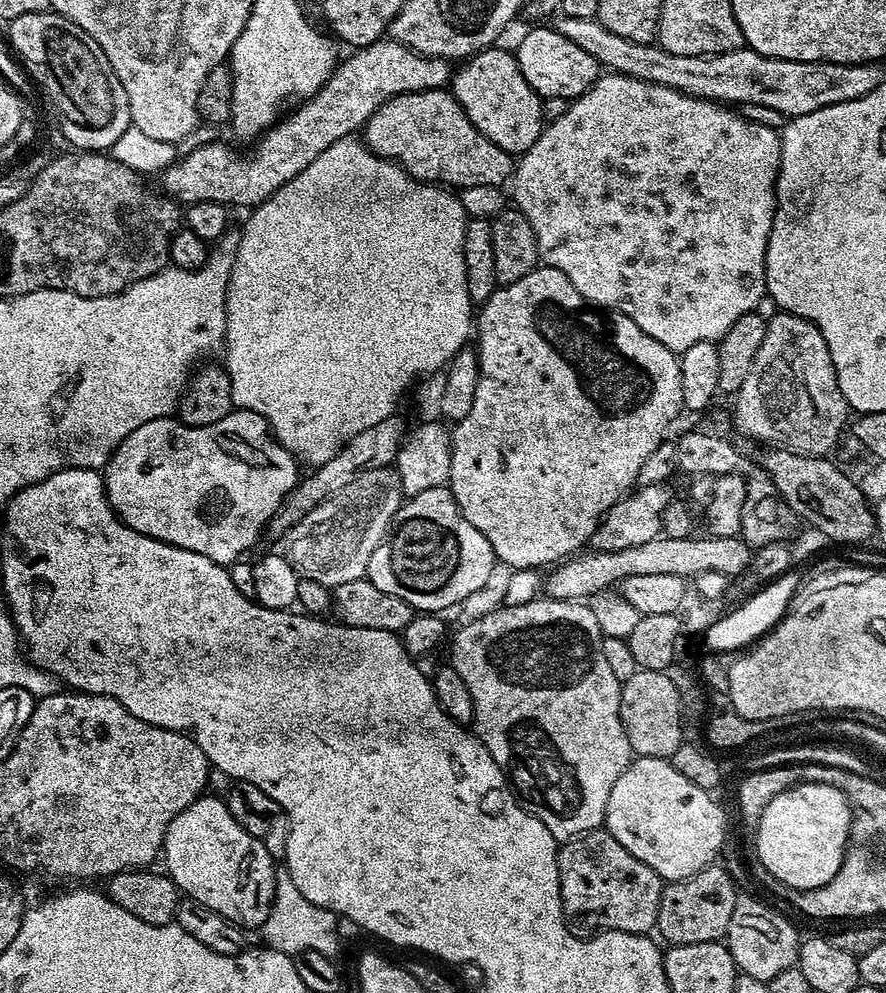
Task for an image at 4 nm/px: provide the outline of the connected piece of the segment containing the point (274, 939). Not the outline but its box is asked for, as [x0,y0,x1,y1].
[260,865,342,957]

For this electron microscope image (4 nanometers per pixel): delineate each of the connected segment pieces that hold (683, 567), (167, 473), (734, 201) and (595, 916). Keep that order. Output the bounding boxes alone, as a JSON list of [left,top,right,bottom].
[[542,534,753,602],[102,408,302,566],[510,72,780,352],[556,830,665,934]]

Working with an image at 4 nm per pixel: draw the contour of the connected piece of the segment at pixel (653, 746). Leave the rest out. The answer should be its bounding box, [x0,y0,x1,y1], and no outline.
[620,670,684,760]

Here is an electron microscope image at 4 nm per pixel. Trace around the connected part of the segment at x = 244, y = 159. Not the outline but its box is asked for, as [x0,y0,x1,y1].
[162,38,454,210]

